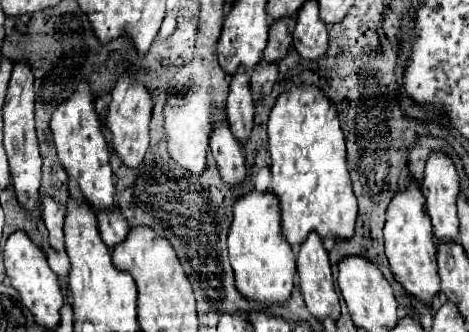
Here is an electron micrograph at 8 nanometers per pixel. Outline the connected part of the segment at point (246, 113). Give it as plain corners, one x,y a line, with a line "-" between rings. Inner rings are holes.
239,70
239,74
231,76
229,96
227,96
227,120
231,132
239,142
245,142
253,128
253,94
249,88
247,70

